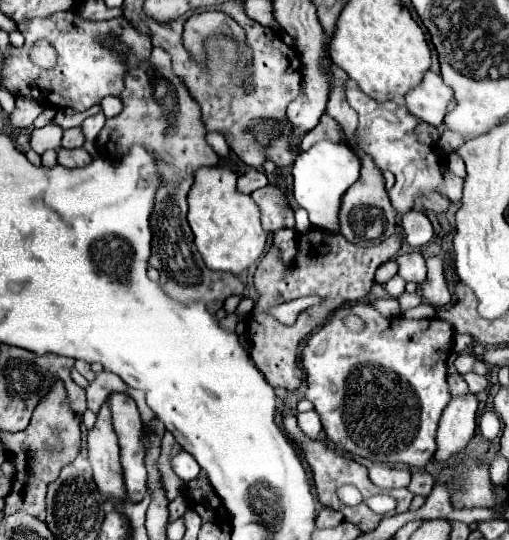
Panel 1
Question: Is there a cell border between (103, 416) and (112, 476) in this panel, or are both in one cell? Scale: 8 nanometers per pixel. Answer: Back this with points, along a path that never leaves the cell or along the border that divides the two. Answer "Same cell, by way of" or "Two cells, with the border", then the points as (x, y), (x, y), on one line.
Same cell, by way of (108, 475)

